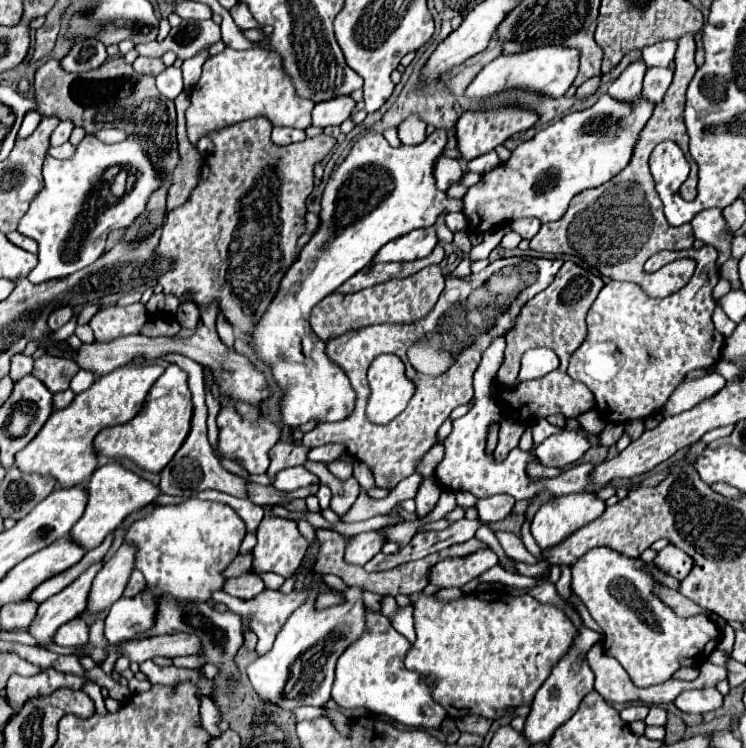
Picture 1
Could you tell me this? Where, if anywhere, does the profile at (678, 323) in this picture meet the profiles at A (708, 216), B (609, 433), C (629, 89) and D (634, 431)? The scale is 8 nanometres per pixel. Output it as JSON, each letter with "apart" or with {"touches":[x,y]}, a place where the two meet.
{"A":{"touches":[717,253]},"B":{"touches":[615,422]},"C":"apart","D":{"touches":[634,419]}}

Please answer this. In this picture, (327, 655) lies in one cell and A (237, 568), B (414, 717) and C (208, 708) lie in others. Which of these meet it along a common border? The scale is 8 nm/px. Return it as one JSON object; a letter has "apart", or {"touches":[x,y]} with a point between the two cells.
{"A":"apart","B":{"touches":[346,648]},"C":"apart"}

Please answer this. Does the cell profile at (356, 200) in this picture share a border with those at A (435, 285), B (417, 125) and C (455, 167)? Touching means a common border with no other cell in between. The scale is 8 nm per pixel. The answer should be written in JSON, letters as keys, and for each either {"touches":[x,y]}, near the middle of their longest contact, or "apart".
{"A":{"touches":[314,307]},"B":{"touches":[415,144]},"C":{"touches":[433,176]}}

